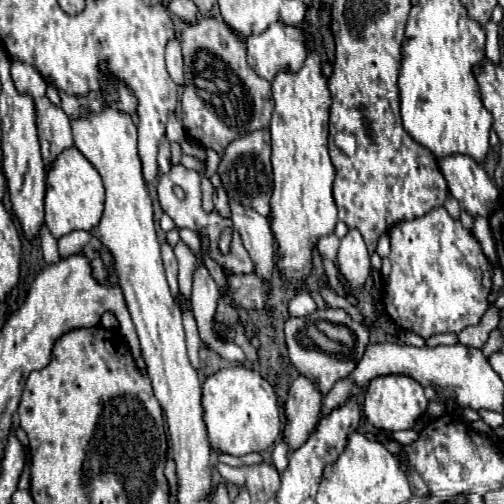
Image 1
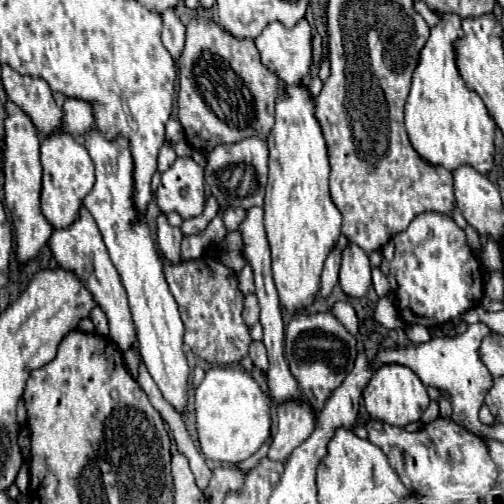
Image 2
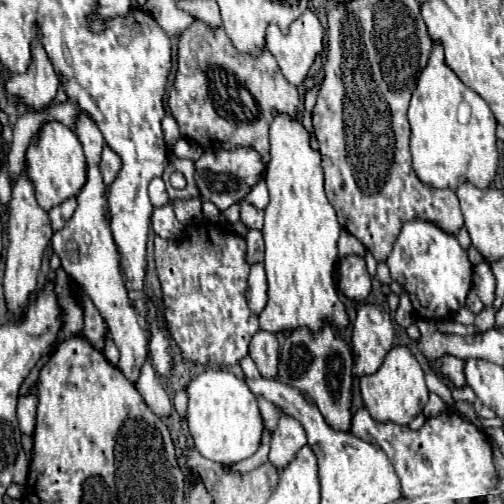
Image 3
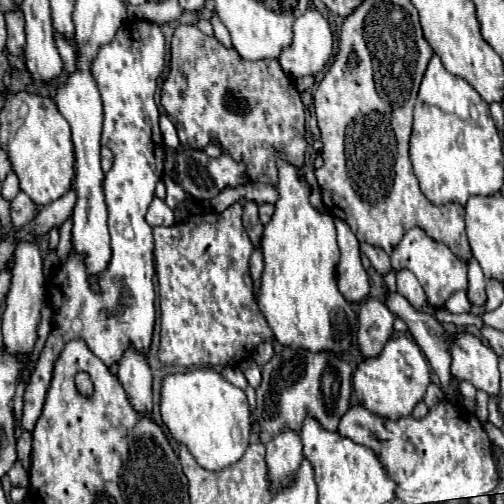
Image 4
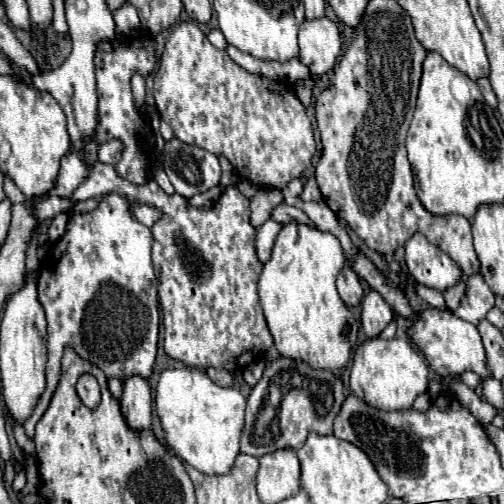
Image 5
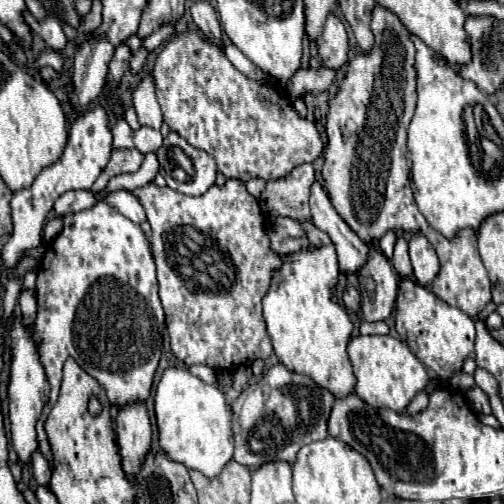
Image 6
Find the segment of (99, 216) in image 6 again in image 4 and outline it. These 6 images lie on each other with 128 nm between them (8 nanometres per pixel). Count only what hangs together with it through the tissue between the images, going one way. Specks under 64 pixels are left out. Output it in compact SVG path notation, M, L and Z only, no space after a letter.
M136 22L136 33L134 27L118 30L110 44L100 48L96 58L90 64L90 72L98 84L102 104L104 104L104 132L102 132L102 146L108 146L114 154L114 164L112 170L106 174L104 180L104 192L106 192L106 204L108 204L108 228L110 228L110 244L112 244L112 260L108 268L100 274L100 294L90 290L90 284L86 280L86 268L82 262L82 256L70 252L70 258L64 266L60 266L50 282L48 282L48 300L54 310L54 326L52 332L46 340L46 346L40 354L40 360L36 364L36 370L26 386L24 394L24 408L22 408L22 428L32 432L42 406L46 398L46 390L52 378L52 368L56 358L60 356L64 344L74 338L82 338L88 348L108 366L120 360L120 352L128 344L134 348L140 348L140 352L146 352L152 340L152 330L154 330L154 240L152 240L152 228L146 222L146 212L148 206L154 198L154 186L164 174L164 142L162 134L158 128L158 106L154 100L156 88L158 88L158 78L164 72L166 66L166 46L164 46L164 34L156 22Z

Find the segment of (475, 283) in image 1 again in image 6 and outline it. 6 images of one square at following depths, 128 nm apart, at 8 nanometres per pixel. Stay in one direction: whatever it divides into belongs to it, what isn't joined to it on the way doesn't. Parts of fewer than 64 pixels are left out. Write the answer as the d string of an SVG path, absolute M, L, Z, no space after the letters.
M414 234L410 238L408 250L410 250L410 260L412 260L414 274L416 274L418 282L422 286L430 286L432 280L440 272L440 260L438 260L436 250L432 248L432 244L422 234Z

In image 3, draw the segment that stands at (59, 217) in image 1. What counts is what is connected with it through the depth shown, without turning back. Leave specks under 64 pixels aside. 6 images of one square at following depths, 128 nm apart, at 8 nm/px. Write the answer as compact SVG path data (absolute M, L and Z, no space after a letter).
M52 122L42 128L42 134L36 134L32 138L26 150L26 170L30 180L36 186L36 200L40 208L48 212L54 206L60 206L64 200L78 196L78 192L86 184L88 164L86 164L86 156L78 136L70 128L58 122Z

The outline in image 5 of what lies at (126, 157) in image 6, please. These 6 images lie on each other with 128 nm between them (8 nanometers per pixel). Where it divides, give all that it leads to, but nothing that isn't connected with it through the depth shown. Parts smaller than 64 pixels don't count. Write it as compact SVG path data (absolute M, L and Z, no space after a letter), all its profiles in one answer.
M136 74L132 78L132 92L134 92L134 99L136 102L136 108L140 109L142 105L145 104L146 96L146 78Z

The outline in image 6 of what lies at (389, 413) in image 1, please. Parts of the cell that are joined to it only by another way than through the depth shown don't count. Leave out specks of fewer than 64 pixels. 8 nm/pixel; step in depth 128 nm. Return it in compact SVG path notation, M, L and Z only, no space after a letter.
M356 336L348 344L348 356L354 368L356 386L354 392L374 408L390 408L404 412L408 402L426 388L426 366L414 356L414 352L398 338L392 336Z

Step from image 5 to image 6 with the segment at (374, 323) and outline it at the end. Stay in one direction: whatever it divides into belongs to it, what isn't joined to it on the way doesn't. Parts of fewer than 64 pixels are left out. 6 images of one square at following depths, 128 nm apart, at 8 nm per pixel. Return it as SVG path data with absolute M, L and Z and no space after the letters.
M370 250L368 264L358 272L358 288L362 294L362 318L366 322L390 318L398 294L398 274L382 252Z

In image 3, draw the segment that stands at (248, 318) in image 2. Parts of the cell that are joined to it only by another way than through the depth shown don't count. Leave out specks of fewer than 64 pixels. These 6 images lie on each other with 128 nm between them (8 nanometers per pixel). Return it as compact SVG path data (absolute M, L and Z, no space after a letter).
M254 264L250 268L250 280L248 280L248 292L246 292L246 300L248 300L248 308L254 314L260 314L268 302L266 298L266 274L264 274L264 266L262 264Z

